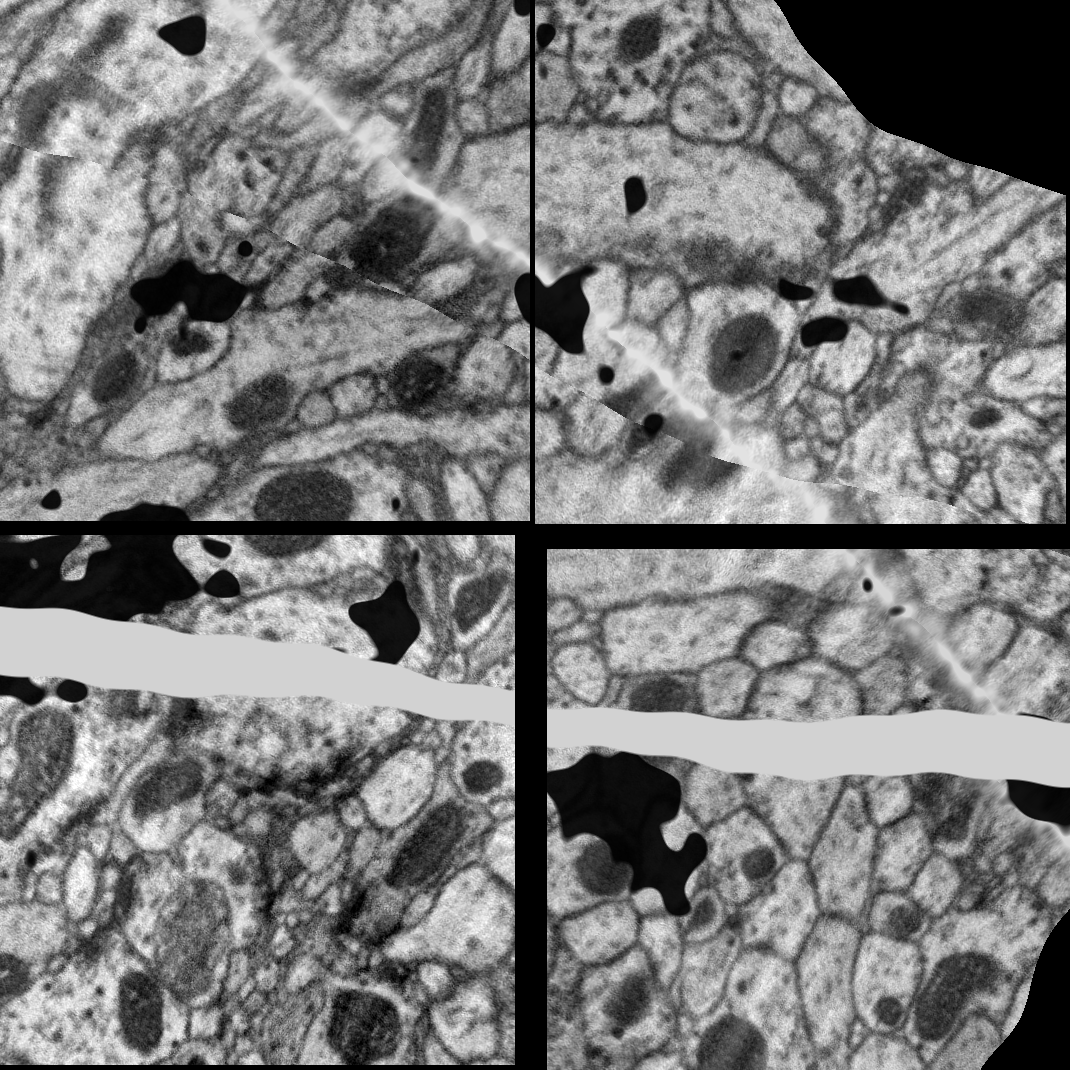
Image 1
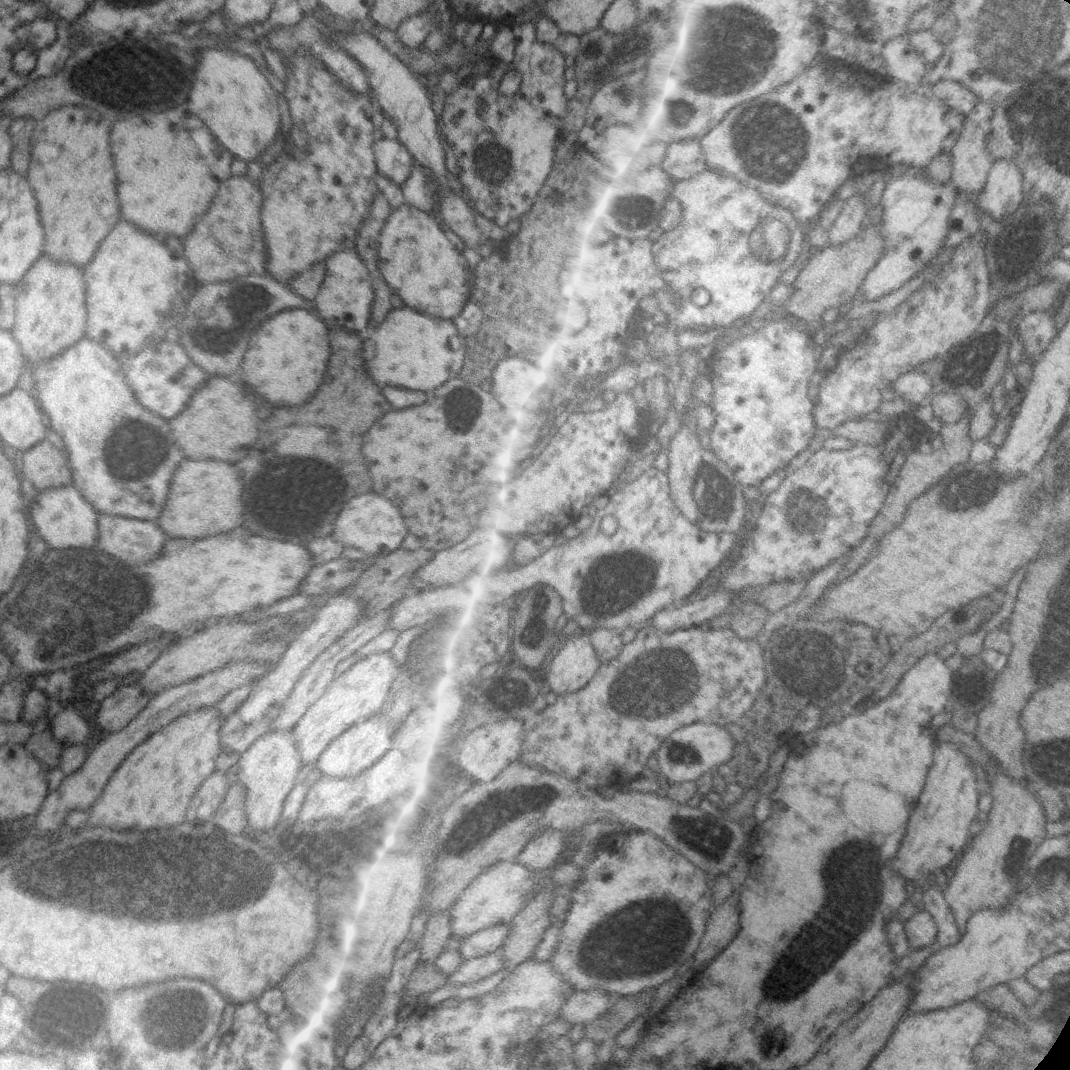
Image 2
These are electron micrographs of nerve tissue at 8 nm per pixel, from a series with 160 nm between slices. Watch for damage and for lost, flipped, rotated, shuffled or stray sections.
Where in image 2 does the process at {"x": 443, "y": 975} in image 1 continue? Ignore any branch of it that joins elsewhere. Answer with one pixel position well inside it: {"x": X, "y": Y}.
{"x": 416, "y": 192}

